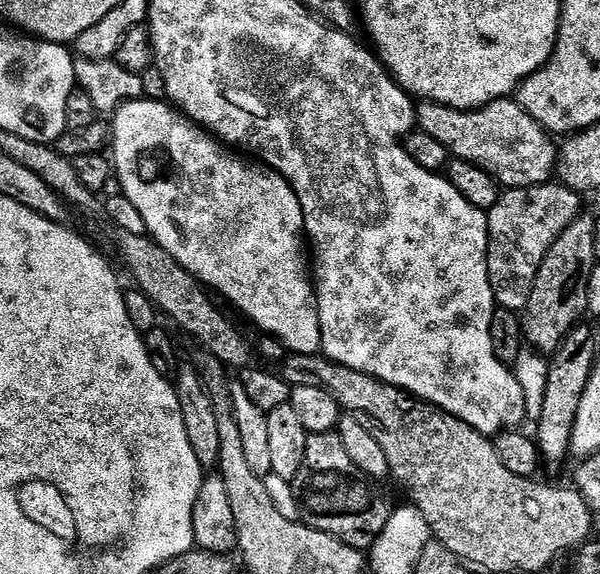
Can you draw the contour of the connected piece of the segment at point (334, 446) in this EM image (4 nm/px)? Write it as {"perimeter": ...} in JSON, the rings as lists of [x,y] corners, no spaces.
{"perimeter":[[[336,433],[307,434],[304,461],[302,474],[296,480],[301,506],[318,515],[334,515],[332,530],[337,539],[358,550],[369,550],[394,508],[381,480],[361,471],[356,461],[348,457],[348,449],[344,449],[342,438]]]}

